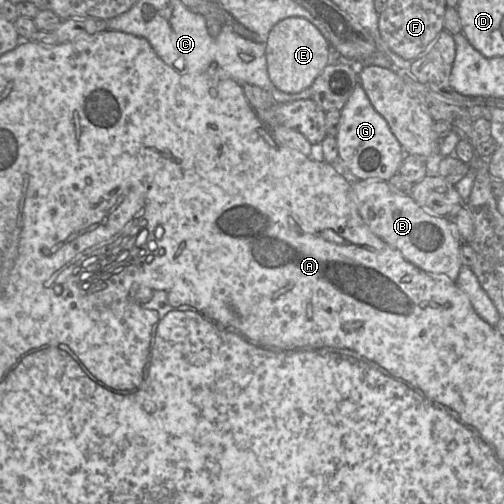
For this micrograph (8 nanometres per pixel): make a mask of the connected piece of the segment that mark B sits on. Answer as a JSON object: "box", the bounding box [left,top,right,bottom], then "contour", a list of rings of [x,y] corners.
{"box":[351,179,463,283],"contour":[[[352,179],[351,188],[360,218],[376,237],[424,272],[456,283],[463,265],[462,245],[445,216],[438,216],[426,210],[410,195],[392,187],[388,181]]]}

